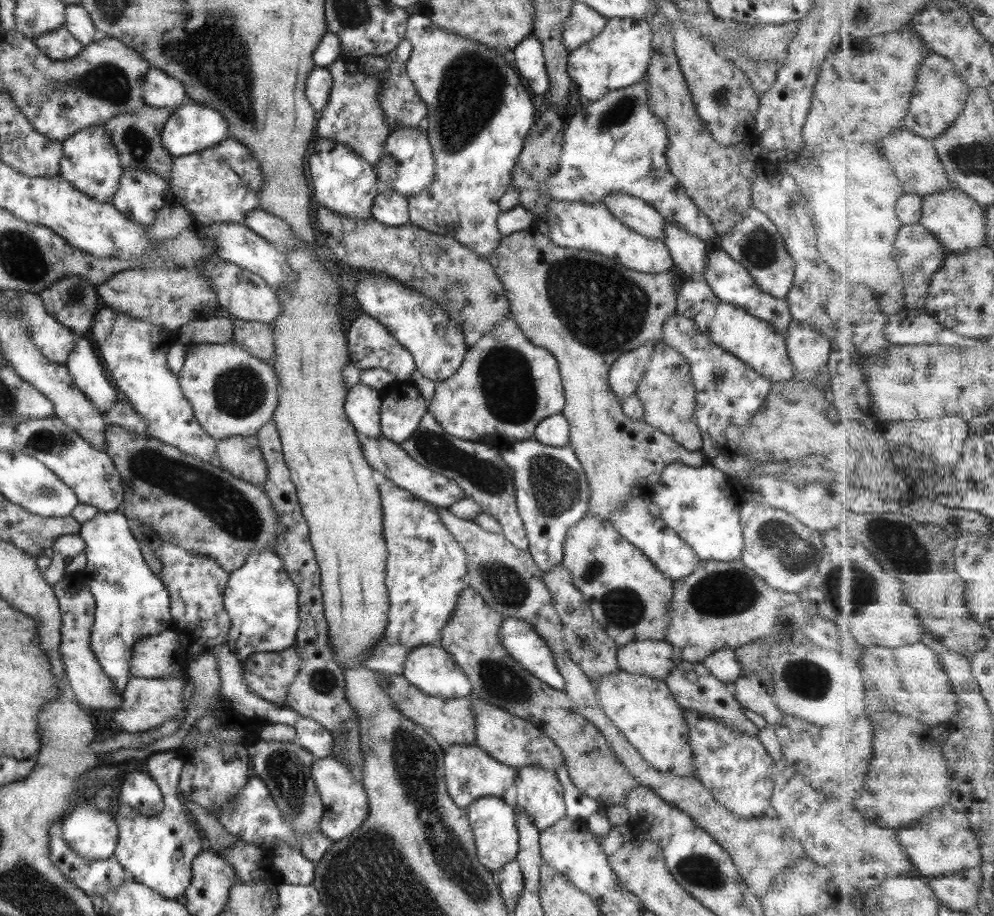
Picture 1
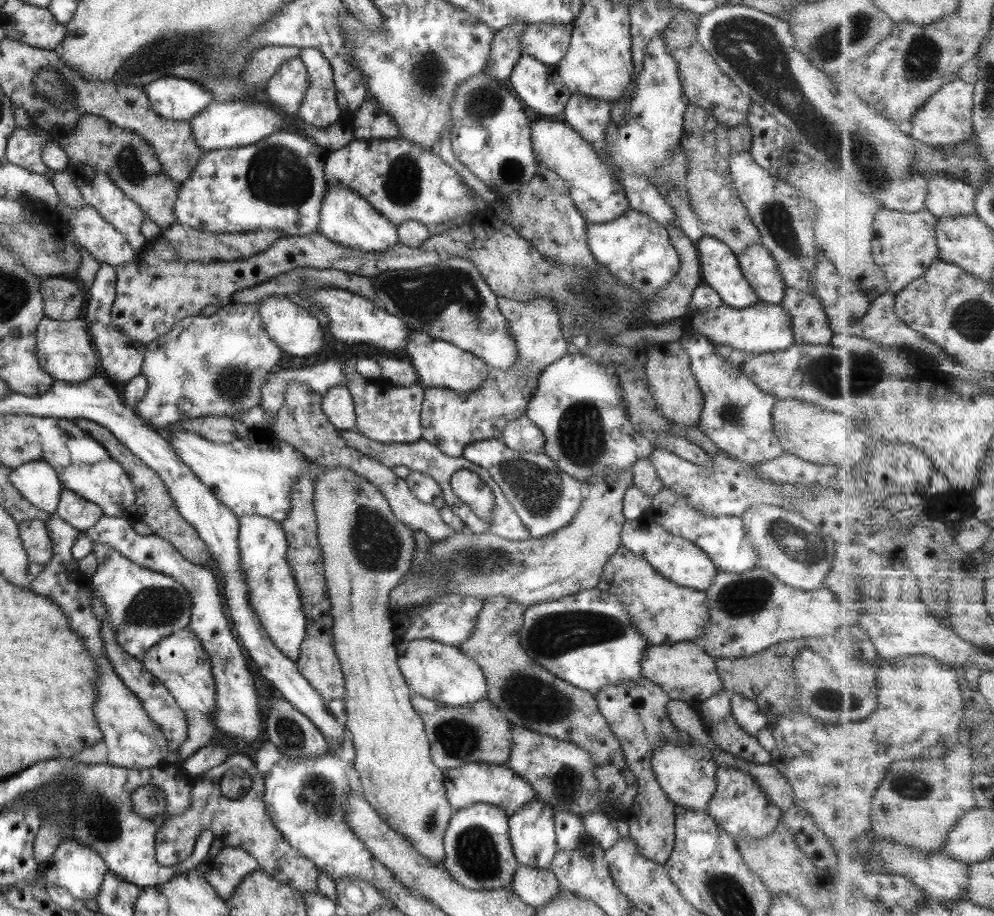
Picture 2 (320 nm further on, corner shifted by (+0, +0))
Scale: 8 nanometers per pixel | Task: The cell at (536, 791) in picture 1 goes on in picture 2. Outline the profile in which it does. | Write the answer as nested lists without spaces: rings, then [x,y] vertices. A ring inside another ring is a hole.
[[[532,800],[521,810],[508,817],[508,837],[511,851],[518,864],[537,869],[547,869],[556,852],[554,835],[554,810],[539,800]]]

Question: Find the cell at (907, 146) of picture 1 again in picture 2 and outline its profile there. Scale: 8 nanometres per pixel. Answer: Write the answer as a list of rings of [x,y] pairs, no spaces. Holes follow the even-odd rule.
[[[937,174],[928,178],[930,186],[926,200],[926,209],[936,215],[937,218],[942,216],[969,216],[977,213],[975,210],[975,201],[978,189],[971,186],[970,183],[963,182],[960,178],[955,178],[949,174]]]

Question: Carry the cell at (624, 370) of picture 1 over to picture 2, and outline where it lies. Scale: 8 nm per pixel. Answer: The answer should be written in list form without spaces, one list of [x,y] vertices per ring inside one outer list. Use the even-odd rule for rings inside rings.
[[[565,353],[561,358],[544,366],[543,370],[539,372],[539,378],[536,380],[536,387],[527,401],[524,408],[524,415],[539,429],[541,429],[544,445],[542,446],[542,453],[546,454],[565,474],[571,475],[577,482],[588,482],[592,476],[607,476],[608,474],[617,474],[624,468],[630,468],[638,460],[646,458],[648,454],[654,449],[650,442],[641,436],[636,430],[632,429],[628,416],[622,401],[622,390],[619,388],[617,377],[615,377],[615,370],[610,366],[604,366],[599,362],[594,362],[583,353],[567,354]]]

